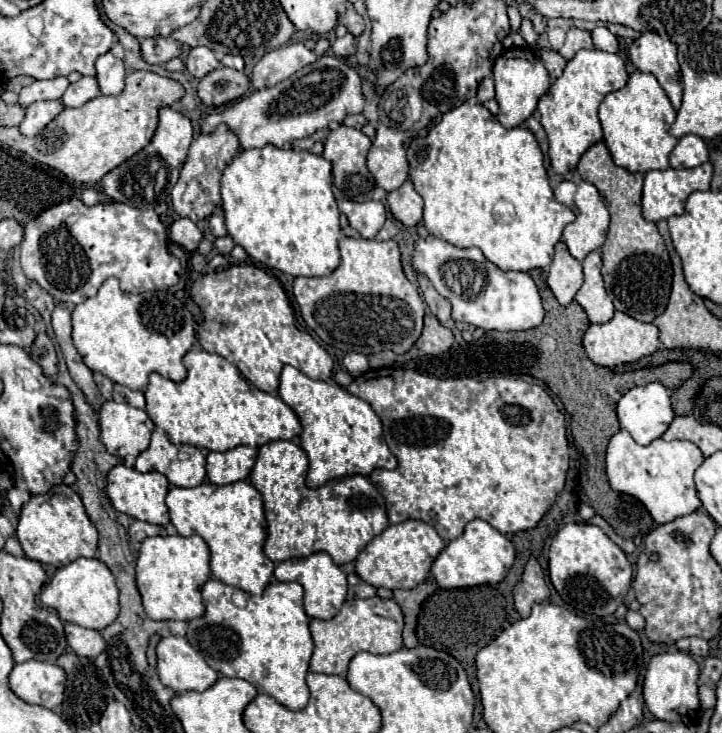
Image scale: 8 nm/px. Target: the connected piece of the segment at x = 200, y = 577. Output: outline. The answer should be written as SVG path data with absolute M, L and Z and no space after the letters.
M157 535L141 541L137 559L137 589L143 597L145 613L151 619L183 619L191 621L205 613L201 587L209 579L209 547L199 535Z

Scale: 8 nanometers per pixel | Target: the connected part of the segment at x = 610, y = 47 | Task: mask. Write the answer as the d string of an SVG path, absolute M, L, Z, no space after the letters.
M595 27L591 31L591 37L597 49L607 51L607 53L617 53L617 37L607 27Z

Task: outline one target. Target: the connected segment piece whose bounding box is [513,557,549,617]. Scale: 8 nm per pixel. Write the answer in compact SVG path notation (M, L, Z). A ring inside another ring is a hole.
M535 557L527 561L521 581L513 587L513 599L515 599L515 609L521 617L529 617L533 603L549 599L549 589L543 577L543 569Z

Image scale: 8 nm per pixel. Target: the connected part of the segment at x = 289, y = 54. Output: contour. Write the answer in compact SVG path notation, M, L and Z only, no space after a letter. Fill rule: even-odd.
M303 41L287 43L261 57L261 61L253 67L251 81L257 81L257 85L261 81L257 89L273 87L279 81L285 81L287 77L291 77L295 71L303 69L305 65L311 65L313 61L317 61L317 57L311 49L303 45Z

